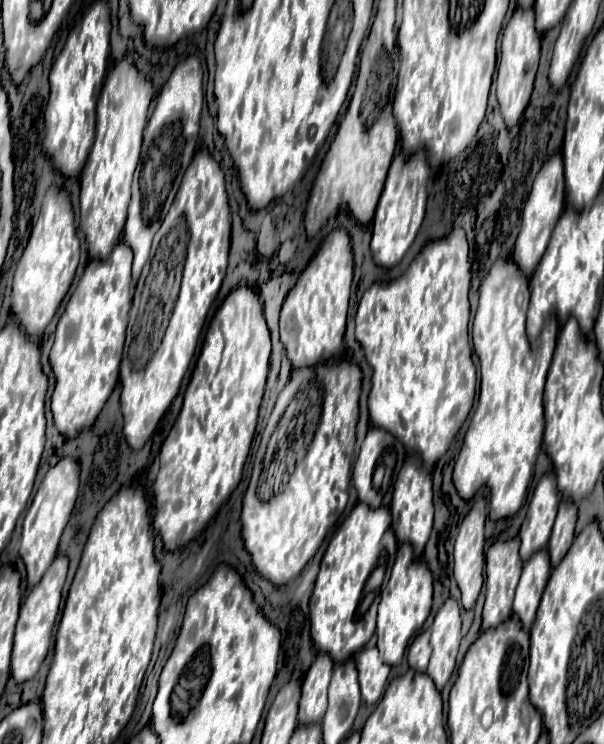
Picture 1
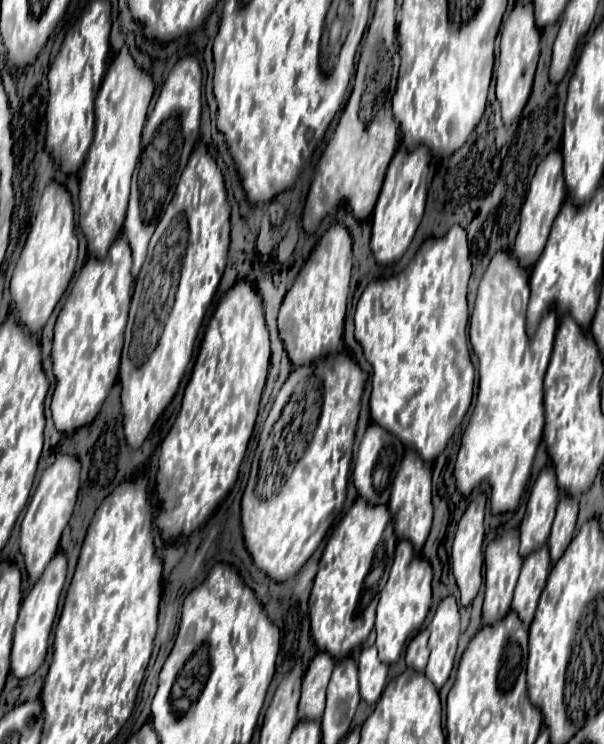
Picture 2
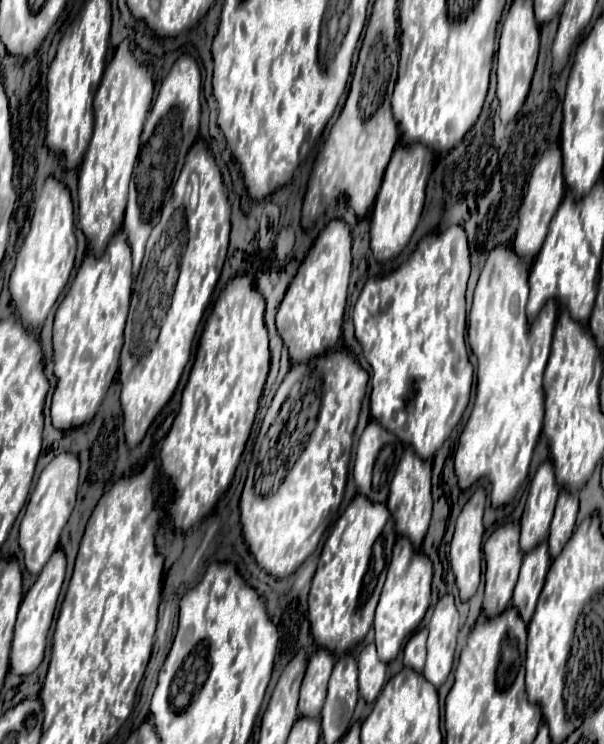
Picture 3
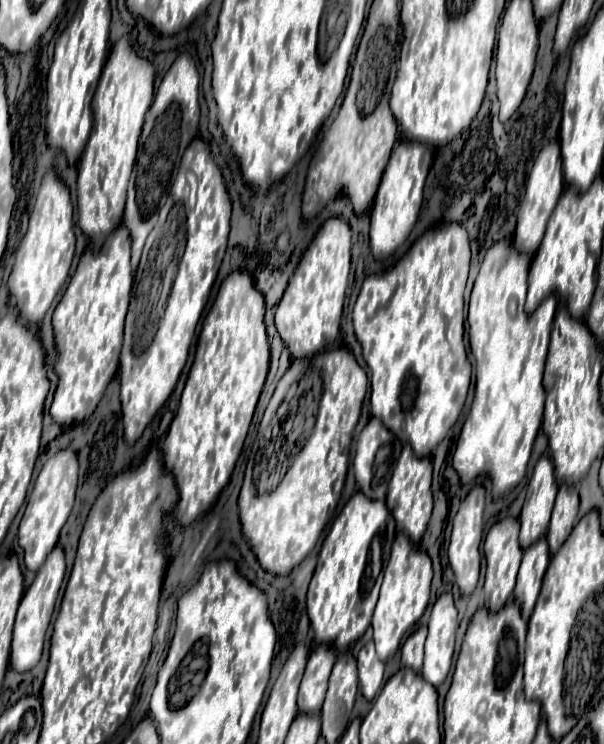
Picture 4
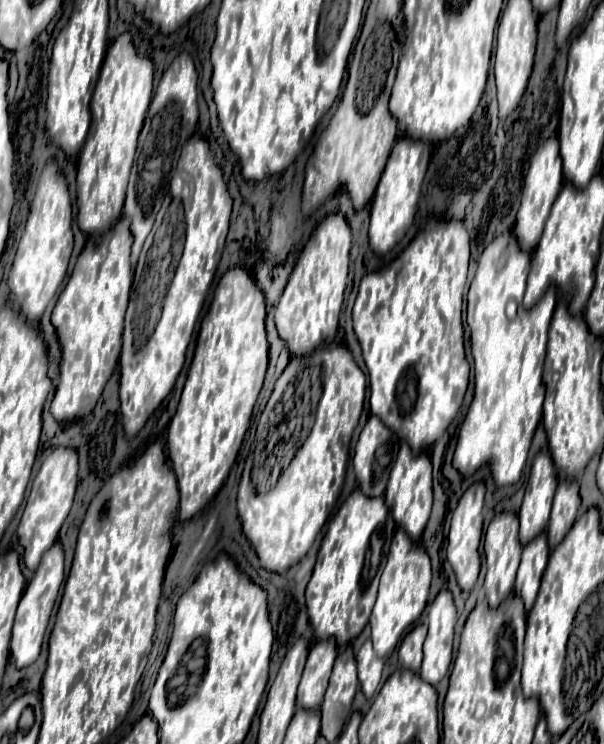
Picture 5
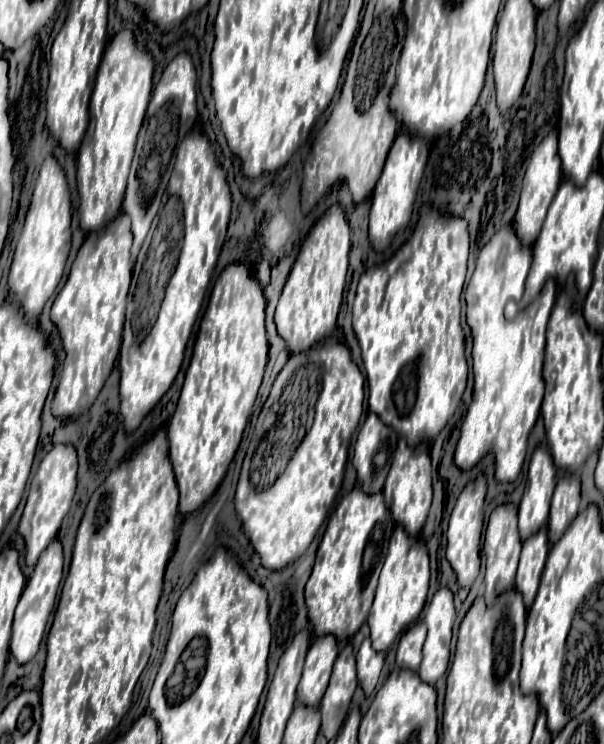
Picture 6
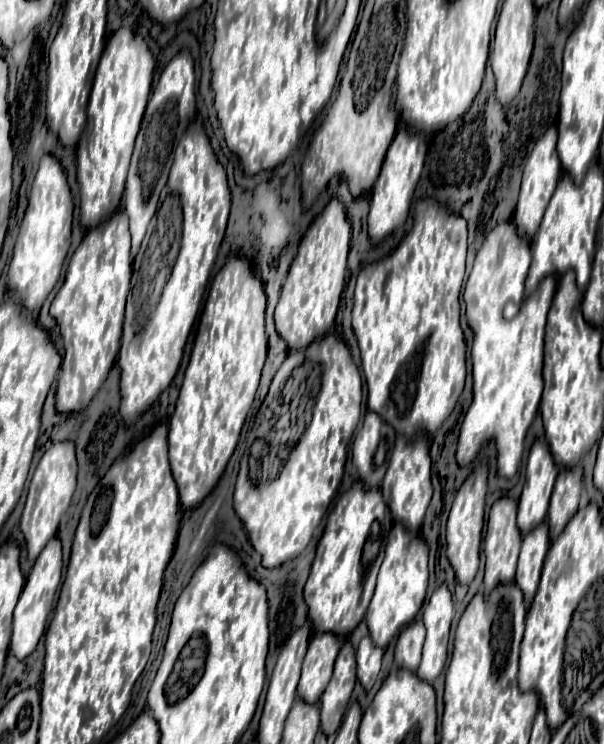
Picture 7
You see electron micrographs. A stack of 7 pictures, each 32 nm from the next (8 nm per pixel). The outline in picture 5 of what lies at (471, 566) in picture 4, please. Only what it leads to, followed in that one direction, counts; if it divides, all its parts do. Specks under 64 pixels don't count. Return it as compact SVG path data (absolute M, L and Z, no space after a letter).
M476 482L470 484L468 490L462 494L454 514L452 514L452 522L450 522L450 532L448 532L448 562L452 566L452 570L456 572L458 578L458 586L462 590L472 590L478 572L480 572L480 538L482 538L482 508L484 508L484 494L486 494L486 486L484 482Z

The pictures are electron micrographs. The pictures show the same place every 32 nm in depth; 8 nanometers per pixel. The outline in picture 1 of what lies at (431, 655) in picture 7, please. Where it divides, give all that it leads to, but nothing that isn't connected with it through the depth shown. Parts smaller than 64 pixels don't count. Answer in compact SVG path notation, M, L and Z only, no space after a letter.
M448 598L432 626L430 626L430 646L432 646L432 656L426 674L434 680L436 688L442 690L444 684L450 680L454 666L456 666L456 654L458 654L458 644L460 644L460 610L458 602L454 598Z

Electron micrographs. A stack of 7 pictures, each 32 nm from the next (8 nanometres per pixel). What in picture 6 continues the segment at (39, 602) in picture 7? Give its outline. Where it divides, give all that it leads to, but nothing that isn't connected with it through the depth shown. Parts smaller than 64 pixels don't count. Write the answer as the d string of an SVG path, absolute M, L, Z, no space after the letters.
M54 540L54 544L50 544L50 548L46 548L46 552L42 552L32 576L26 582L26 588L20 596L20 600L16 606L16 614L12 624L12 637L10 640L11 656L16 658L20 664L28 662L34 658L34 654L38 652L40 640L44 636L46 630L46 622L48 616L54 608L54 600L56 600L56 592L62 580L62 544L58 540Z

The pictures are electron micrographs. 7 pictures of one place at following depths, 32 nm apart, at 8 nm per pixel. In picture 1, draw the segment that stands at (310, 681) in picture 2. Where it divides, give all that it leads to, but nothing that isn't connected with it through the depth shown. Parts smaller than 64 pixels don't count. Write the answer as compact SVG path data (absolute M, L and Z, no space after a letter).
M318 654L312 662L310 670L304 676L302 682L302 698L300 698L300 712L298 720L300 724L312 724L320 722L326 712L326 690L330 684L334 660L326 654Z

